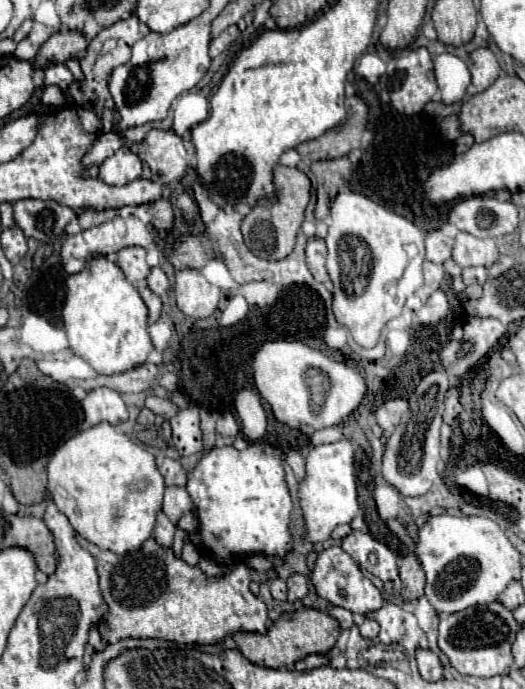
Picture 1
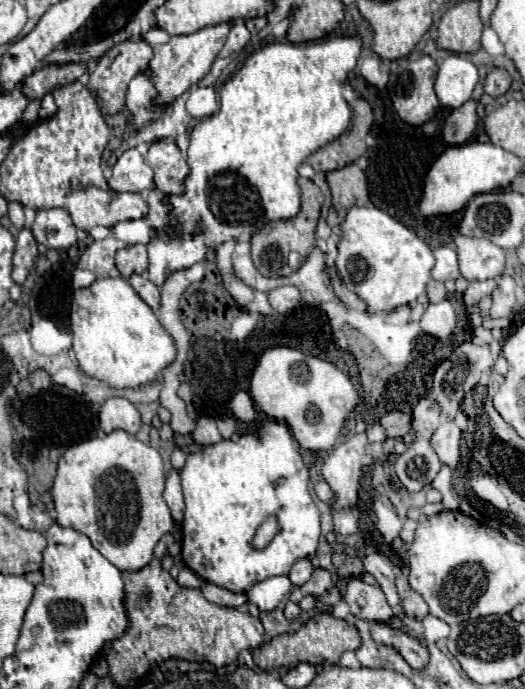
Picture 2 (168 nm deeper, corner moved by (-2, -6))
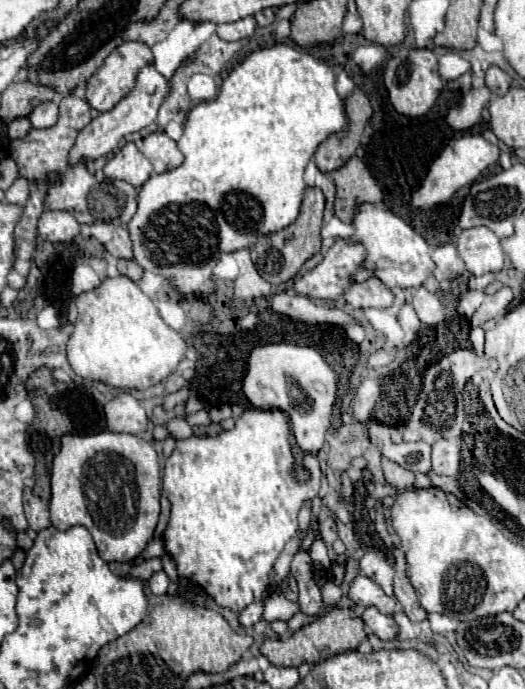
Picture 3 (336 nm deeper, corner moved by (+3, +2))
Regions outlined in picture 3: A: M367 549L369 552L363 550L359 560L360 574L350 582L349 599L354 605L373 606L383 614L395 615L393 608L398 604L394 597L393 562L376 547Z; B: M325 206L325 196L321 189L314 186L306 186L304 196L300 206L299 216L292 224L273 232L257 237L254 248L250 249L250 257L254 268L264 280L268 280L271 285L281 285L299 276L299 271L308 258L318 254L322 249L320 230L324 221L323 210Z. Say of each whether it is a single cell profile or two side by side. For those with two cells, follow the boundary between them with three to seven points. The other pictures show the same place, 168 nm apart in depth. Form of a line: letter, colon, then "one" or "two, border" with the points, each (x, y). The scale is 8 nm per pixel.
A: two, border (360, 573), (370, 577), (387, 595), (393, 597)
B: one

